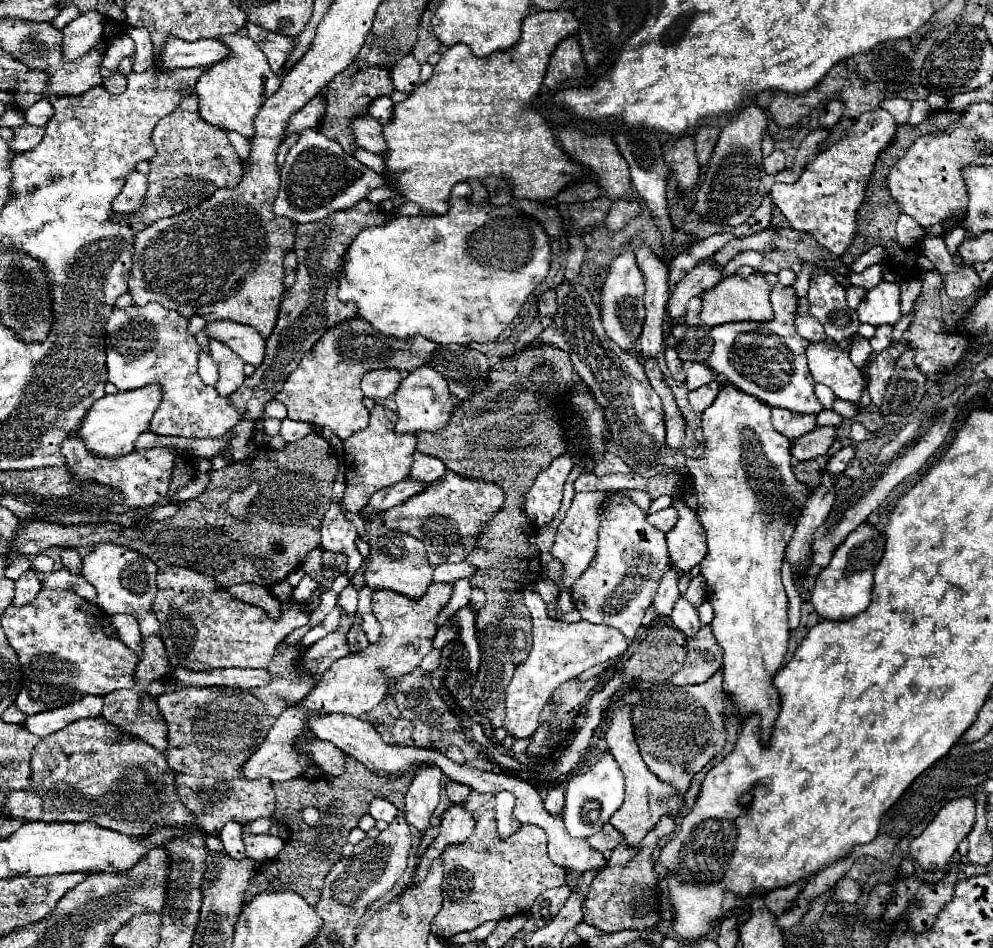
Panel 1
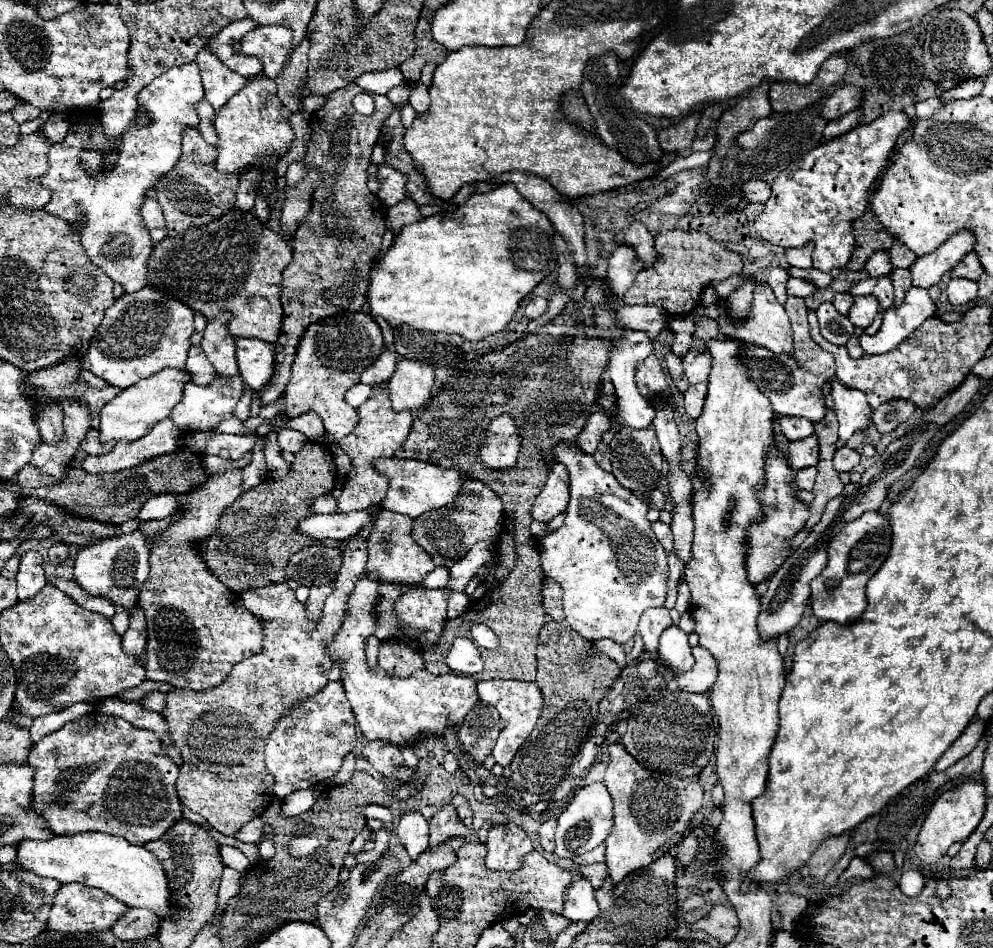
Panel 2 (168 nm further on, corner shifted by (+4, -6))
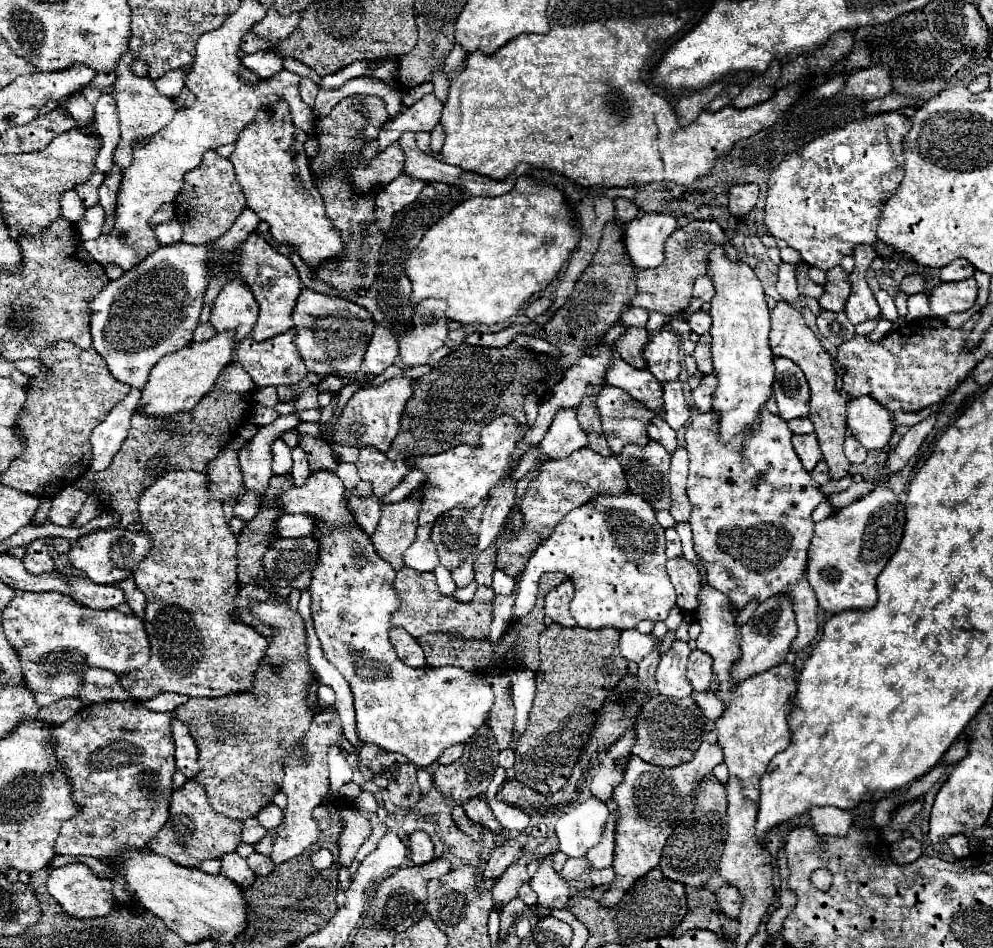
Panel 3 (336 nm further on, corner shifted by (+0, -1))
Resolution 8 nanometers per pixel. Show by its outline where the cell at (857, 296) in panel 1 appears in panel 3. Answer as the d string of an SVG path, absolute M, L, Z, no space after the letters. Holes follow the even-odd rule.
M840 266L830 268L828 270L828 282L826 282L826 292L824 296L820 296L820 306L824 310L832 310L832 312L840 312L844 310L844 304L850 296L850 282L848 282L848 274L840 270Z

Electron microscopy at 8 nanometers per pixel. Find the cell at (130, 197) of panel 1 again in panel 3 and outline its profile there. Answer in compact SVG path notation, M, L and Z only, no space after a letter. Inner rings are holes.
M176 220L158 224L158 226L154 228L154 232L156 232L156 238L158 238L158 242L160 242L162 246L174 244L174 242L178 242L178 240L182 238L182 228L180 228L180 224L178 224Z

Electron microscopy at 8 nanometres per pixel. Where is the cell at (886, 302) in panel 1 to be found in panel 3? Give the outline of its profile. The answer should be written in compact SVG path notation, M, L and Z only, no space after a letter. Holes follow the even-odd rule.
M852 270L852 274L848 276L850 284L852 284L852 294L846 302L846 316L850 318L852 324L860 324L864 320L872 320L880 316L880 308L878 302L872 294L872 290L866 284L864 272L860 270Z

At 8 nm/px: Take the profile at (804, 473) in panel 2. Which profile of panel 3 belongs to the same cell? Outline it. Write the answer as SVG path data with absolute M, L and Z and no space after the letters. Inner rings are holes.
M820 462L820 464L816 464L816 468L810 472L810 476L812 476L812 480L816 482L816 484L826 484L828 480L830 480L830 476L828 476L828 466L826 466L826 462Z

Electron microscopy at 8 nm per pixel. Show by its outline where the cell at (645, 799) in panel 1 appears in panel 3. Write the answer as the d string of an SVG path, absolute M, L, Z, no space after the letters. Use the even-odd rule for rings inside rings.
M702 742L696 756L676 768L662 768L644 762L640 756L630 756L624 770L624 780L614 786L612 800L616 804L616 850L614 850L614 872L616 878L608 886L602 896L604 906L612 906L624 896L624 892L636 882L636 878L644 876L652 870L664 850L668 836L674 832L678 824L682 824L692 812L696 804L694 790L698 784L722 762L722 752L718 744Z

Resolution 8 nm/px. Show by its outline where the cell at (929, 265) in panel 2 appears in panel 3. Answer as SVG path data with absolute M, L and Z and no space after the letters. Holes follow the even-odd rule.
M912 272L912 274L906 274L900 288L906 292L906 294L916 294L916 292L922 292L926 286L926 278L922 272Z

